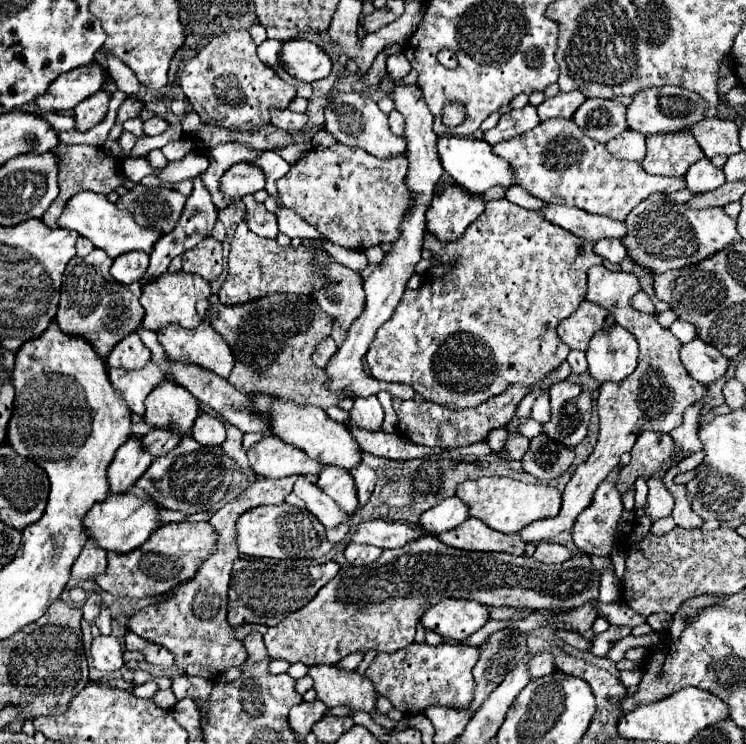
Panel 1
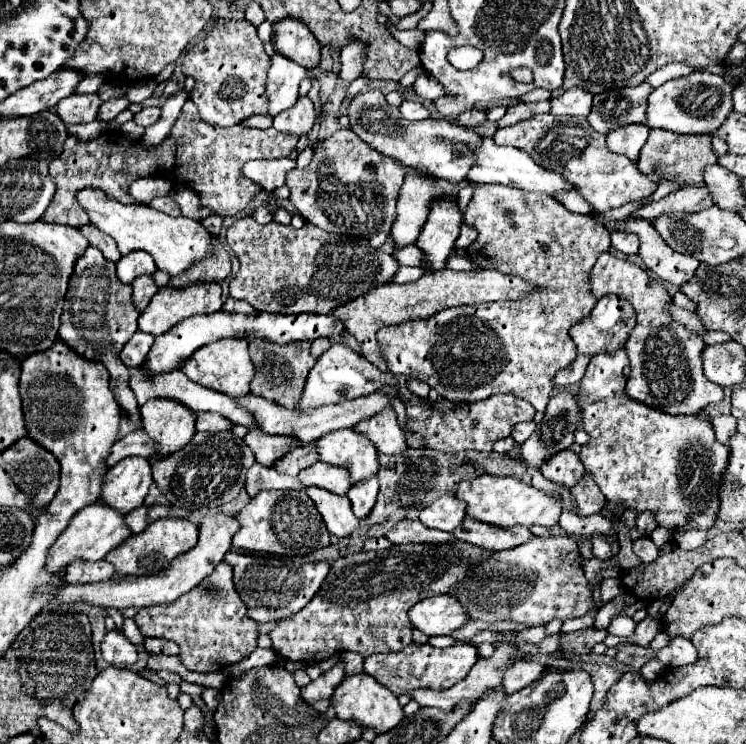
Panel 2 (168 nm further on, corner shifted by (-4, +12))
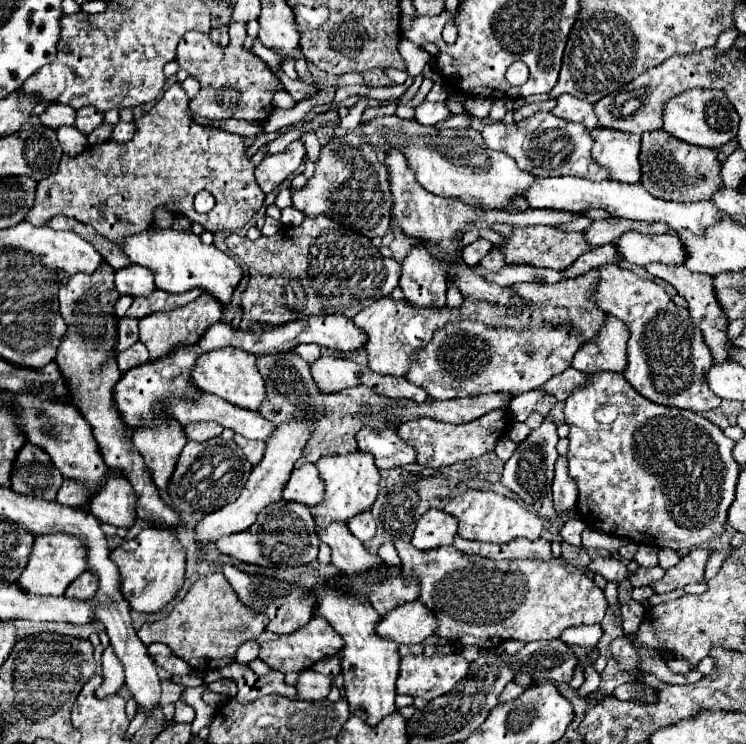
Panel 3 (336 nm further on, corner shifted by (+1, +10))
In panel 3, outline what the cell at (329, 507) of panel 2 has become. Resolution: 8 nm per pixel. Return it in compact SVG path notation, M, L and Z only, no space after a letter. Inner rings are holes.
M342 522L334 526L326 526L322 534L318 534L322 542L326 542L332 550L332 564L342 570L346 576L360 576L372 570L378 570L384 562L380 556L370 554L358 538L354 538Z

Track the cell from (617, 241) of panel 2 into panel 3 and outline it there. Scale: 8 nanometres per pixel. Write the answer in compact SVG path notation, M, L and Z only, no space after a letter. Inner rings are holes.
M628 232L616 242L620 254L626 262L646 266L650 262L660 264L684 264L688 252L682 240L674 234L660 234L660 236L646 236L638 232Z

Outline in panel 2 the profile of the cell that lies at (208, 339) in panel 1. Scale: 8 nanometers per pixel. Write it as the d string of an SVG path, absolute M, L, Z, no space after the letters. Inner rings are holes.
M223 338L211 344L205 344L203 348L195 350L181 368L187 378L191 378L197 384L203 384L207 388L215 388L217 392L229 394L229 396L241 396L249 392L249 382L253 376L251 358L247 352L247 340L245 338Z

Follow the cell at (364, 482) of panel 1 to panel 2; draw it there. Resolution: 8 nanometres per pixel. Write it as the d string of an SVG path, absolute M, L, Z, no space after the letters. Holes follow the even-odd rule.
M371 476L367 480L361 480L357 484L353 484L347 492L347 498L351 500L353 512L355 516L361 520L363 516L367 516L367 512L371 512L373 504L375 504L375 496L379 492L379 482L377 476Z

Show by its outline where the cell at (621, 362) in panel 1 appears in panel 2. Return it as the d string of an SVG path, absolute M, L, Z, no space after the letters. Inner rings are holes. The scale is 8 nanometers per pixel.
M619 348L615 352L597 352L591 358L591 364L589 364L589 368L587 368L587 372L585 372L583 380L581 380L581 390L577 394L577 402L579 402L579 408L583 412L583 428L591 436L589 444L583 446L583 450L579 454L585 470L595 476L595 482L601 488L601 492L605 494L607 500L625 502L627 508L633 508L637 512L653 510L657 514L657 522L661 526L681 528L685 524L685 520L691 518L691 528L713 528L713 522L715 522L715 516L717 516L717 510L719 510L719 498L715 496L715 488L719 488L719 472L723 472L723 464L727 464L727 446L723 446L723 444L719 444L715 440L713 426L711 426L709 420L701 420L697 416L667 416L667 414L663 414L659 410L647 408L645 404L635 404L635 400L627 400L627 396L625 396L627 376L629 376L629 356L627 356L625 348Z

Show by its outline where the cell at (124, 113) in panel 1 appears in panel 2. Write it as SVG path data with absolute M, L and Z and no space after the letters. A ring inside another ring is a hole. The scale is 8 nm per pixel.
M121 96L121 98L113 98L105 104L101 104L99 108L99 120L113 120L119 112L123 112L125 108L129 108L129 98L127 96Z

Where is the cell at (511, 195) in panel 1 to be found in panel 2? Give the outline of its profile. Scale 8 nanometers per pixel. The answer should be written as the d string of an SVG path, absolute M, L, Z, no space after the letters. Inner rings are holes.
M563 190L563 192L559 192L559 194L555 196L555 200L561 202L561 204L563 204L567 210L571 210L571 212L579 212L579 214L589 214L589 212L591 212L589 204L587 204L575 190Z

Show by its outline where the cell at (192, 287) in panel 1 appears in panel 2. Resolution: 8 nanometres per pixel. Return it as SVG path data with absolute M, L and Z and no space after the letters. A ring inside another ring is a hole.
M197 282L193 286L183 286L183 288L161 286L157 294L151 298L151 302L147 304L147 308L143 310L143 314L139 316L139 328L145 332L151 332L153 336L159 336L189 316L213 314L213 312L219 312L221 306L223 306L221 286L217 282Z

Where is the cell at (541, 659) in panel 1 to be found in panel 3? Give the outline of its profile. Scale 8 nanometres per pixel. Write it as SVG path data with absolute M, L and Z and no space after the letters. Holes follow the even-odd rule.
M510 682L510 684L506 684L506 688L502 690L502 694L498 696L498 702L500 702L500 704L504 704L504 702L512 702L512 700L518 698L518 694L520 694L522 690L524 690L524 688L520 688L516 682Z

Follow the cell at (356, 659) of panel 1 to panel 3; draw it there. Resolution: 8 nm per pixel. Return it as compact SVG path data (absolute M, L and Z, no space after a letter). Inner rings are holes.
M308 668L308 670L300 672L294 688L298 690L300 700L322 700L328 696L330 684L332 684L332 680L328 676L318 674L312 668Z

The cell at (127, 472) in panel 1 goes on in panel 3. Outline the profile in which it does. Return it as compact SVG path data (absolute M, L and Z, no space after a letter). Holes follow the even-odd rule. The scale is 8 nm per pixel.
M108 472L106 486L92 496L90 512L104 524L116 528L132 528L136 520L134 510L134 490L122 474Z

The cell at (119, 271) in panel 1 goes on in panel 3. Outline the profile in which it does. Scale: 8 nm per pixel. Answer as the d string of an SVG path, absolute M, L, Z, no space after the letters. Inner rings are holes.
M128 266L122 270L116 270L116 290L120 294L128 294L132 298L138 296L150 296L156 286L154 286L154 274L150 274L150 270L142 268L142 266Z

